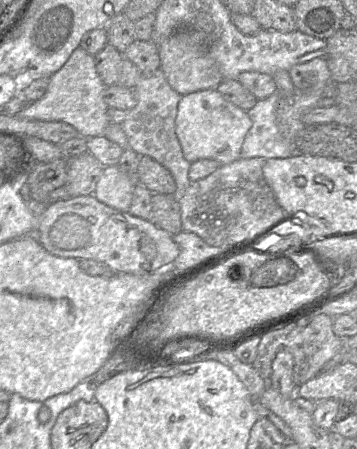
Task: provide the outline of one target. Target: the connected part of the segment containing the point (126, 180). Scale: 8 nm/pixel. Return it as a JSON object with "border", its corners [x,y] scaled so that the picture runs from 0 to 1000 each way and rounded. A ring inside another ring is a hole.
{"border":[[[331,370],[291,372],[263,437],[311,463],[359,472],[381,408],[375,392],[356,388]]]}

